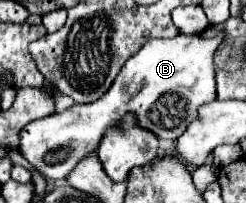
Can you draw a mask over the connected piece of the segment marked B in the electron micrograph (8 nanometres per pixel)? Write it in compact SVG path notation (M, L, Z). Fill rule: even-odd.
M180 33L172 39L150 39L136 55L132 55L124 63L124 67L116 75L110 91L106 95L102 95L102 99L98 99L96 103L88 103L88 105L74 105L72 109L68 109L64 113L54 113L54 115L48 115L48 117L28 123L20 131L20 145L18 145L20 155L26 161L30 161L30 165L46 179L52 179L52 181L64 179L76 167L76 163L80 159L84 159L88 153L98 149L98 143L104 137L106 129L110 125L114 125L118 119L122 119L128 111L136 113L138 123L142 127L146 127L148 131L152 131L156 137L178 139L186 131L186 125L190 125L194 119L198 119L198 109L204 103L216 101L214 53L218 51L220 43L224 43L224 39L226 39L224 33L218 33L216 37L200 37L198 33L194 33L194 35Z

